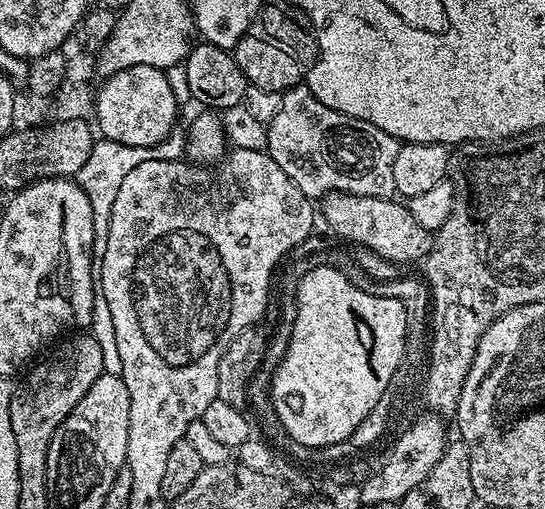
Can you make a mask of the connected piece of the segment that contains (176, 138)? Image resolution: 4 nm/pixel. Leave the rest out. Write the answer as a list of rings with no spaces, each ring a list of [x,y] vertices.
[[[173,131],[164,141],[158,144],[146,147],[130,147],[122,143],[114,143],[113,141],[97,140],[90,151],[90,159],[86,159],[86,164],[82,166],[82,171],[78,171],[75,175],[76,184],[82,187],[82,191],[86,191],[86,199],[90,199],[90,211],[94,211],[94,231],[96,232],[97,242],[102,243],[108,234],[110,227],[110,215],[114,211],[114,198],[118,196],[118,187],[122,187],[122,179],[126,179],[126,175],[130,175],[130,171],[134,171],[134,167],[138,167],[138,163],[146,163],[150,159],[166,159],[167,161],[178,161],[185,156],[184,143],[186,137],[183,132]]]

